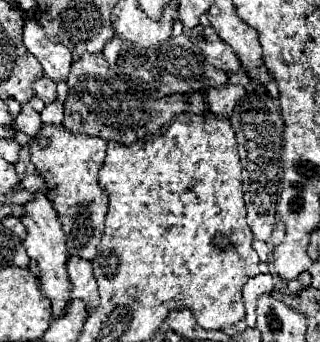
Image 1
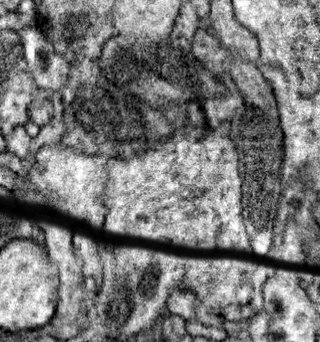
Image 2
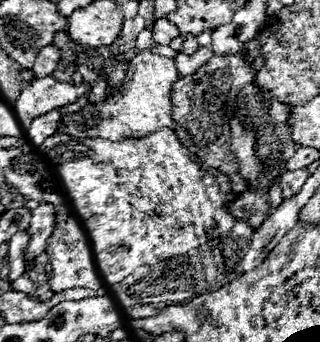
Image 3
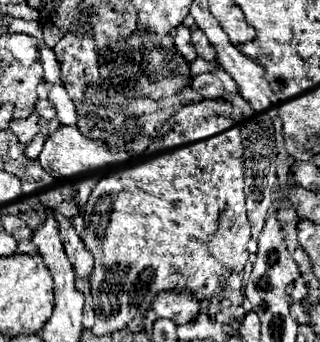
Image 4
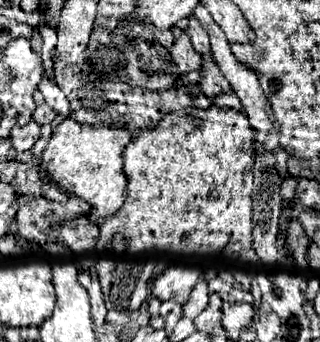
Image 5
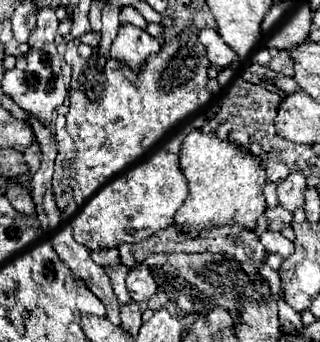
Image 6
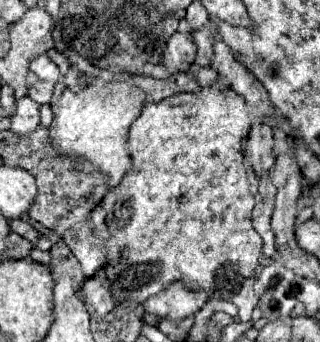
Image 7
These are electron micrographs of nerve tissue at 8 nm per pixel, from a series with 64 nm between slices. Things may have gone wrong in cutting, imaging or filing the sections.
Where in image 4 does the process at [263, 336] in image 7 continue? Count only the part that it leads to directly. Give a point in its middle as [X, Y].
[250, 330]

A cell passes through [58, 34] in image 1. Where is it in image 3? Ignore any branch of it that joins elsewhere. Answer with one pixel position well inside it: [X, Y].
[307, 54]

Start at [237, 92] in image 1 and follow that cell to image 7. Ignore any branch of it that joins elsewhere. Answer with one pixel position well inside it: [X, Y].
[205, 41]

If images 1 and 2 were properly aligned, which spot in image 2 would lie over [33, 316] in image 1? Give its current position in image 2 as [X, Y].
[39, 301]

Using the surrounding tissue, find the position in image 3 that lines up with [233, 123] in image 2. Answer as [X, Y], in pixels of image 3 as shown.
[232, 229]

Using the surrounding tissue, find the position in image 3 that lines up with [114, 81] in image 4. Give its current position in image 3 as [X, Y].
[243, 97]

